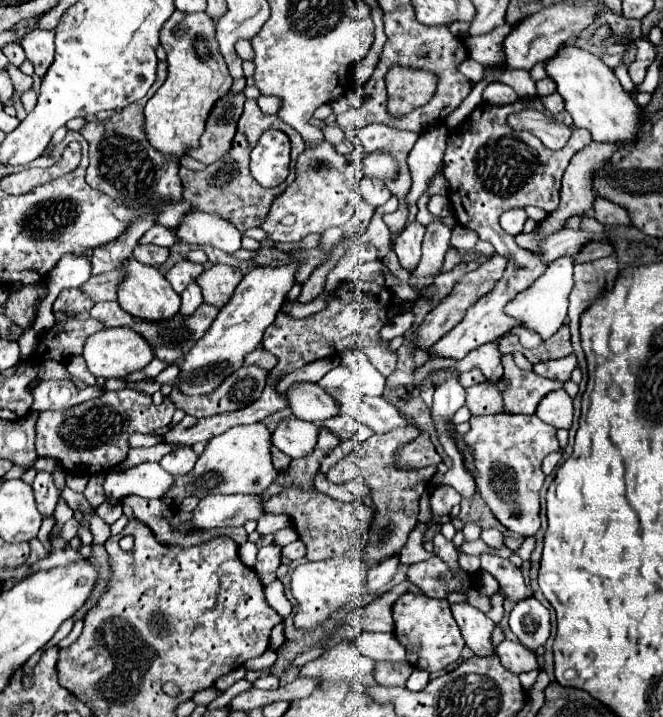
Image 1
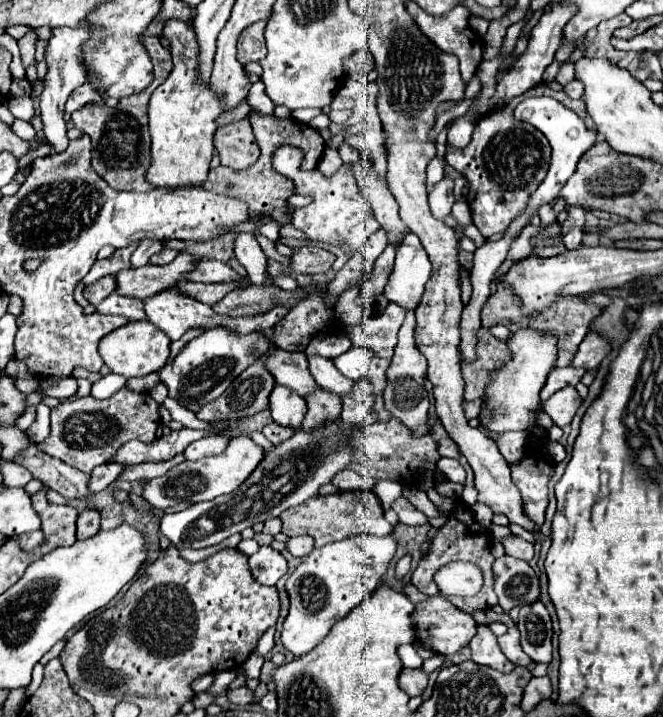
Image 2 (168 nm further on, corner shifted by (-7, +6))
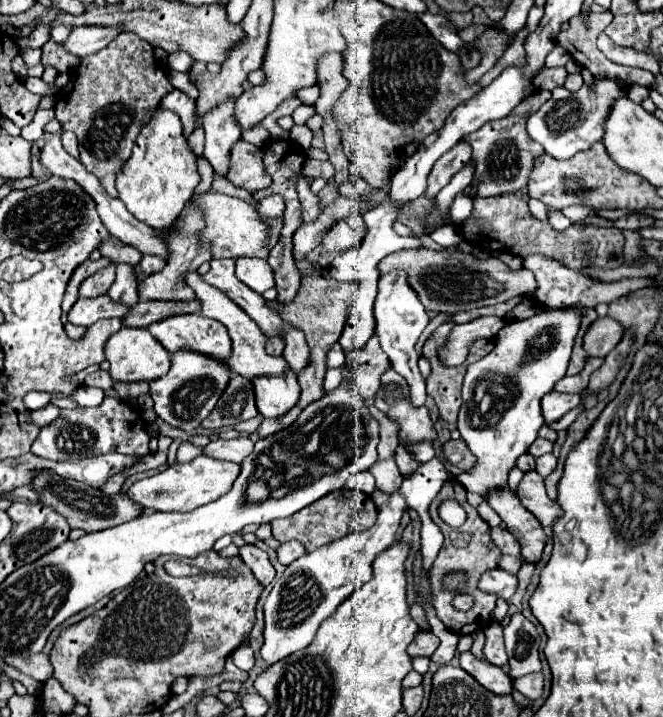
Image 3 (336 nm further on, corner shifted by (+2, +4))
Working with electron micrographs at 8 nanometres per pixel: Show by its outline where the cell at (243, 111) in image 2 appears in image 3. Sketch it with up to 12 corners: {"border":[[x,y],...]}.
{"border":[[202,126],[188,138],[189,146],[197,156],[204,151],[205,134]]}

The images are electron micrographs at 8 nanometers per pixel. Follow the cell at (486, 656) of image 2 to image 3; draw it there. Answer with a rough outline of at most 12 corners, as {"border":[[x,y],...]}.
{"border":[[461,652],[461,668],[485,688],[511,694],[511,678],[485,658]]}

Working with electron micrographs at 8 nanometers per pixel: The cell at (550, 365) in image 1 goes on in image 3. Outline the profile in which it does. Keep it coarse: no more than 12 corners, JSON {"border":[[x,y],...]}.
{"border":[[597,318],[583,336],[587,358],[605,358],[617,346],[623,326]]}

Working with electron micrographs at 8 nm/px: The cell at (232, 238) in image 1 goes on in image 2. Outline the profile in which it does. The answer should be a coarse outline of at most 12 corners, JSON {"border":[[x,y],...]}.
{"border":[[240,234],[236,258],[252,284],[266,284],[268,258],[254,234]]}

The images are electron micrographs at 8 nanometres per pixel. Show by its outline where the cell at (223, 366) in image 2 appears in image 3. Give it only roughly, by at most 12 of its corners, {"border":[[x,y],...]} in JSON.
{"border":[[175,352],[149,382],[155,412],[191,432],[215,408],[229,366]]}

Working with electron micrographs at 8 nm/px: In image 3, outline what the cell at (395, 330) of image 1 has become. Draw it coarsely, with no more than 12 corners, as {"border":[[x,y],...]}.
{"border":[[345,364],[329,368],[325,374],[325,392],[335,390],[345,378]]}

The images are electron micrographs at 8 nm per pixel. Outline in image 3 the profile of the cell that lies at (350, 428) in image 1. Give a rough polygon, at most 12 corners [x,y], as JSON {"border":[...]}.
{"border":[[377,334],[361,352],[347,352],[351,386],[371,400],[389,358]]}

